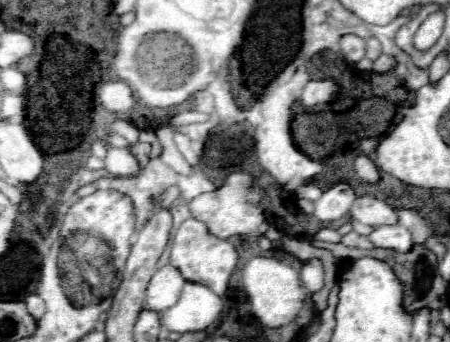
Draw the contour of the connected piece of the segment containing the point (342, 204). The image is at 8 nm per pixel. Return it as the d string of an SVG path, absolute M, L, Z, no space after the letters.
M338 183L322 193L322 197L316 201L314 217L318 221L338 221L344 219L354 203L356 195L348 183Z

